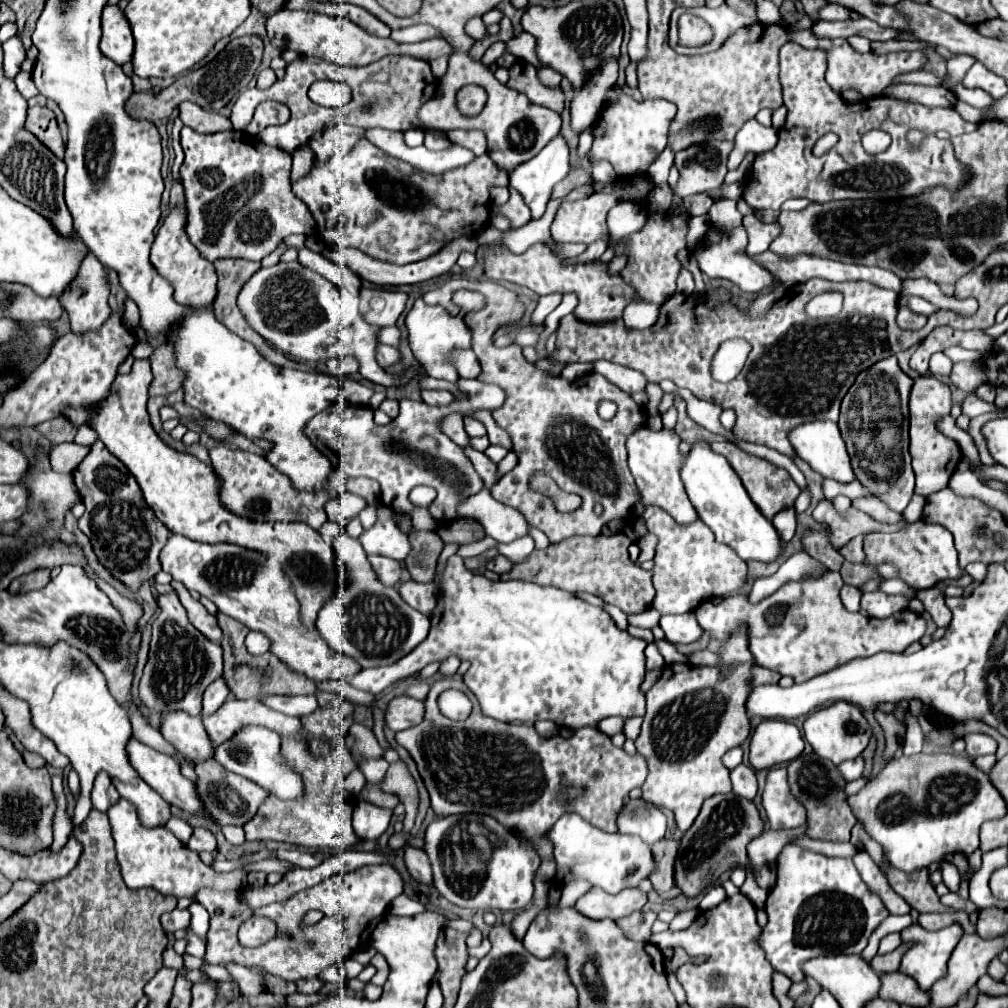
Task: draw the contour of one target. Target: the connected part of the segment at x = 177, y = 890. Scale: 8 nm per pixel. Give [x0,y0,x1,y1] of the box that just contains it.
[108,799,246,899]

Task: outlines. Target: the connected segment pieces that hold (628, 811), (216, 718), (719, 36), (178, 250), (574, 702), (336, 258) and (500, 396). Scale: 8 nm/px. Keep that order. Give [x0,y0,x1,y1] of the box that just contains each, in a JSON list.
[[618,799,666,845],[202,699,302,747],[672,3,760,55],[150,207,218,307],[350,555,646,729],[330,237,478,285],[306,379,504,521]]

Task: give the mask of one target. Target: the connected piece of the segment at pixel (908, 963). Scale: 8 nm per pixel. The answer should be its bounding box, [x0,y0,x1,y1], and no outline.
[900,923,962,991]

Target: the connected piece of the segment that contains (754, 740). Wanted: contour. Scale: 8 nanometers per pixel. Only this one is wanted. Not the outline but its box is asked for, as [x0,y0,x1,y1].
[748,719,804,771]

